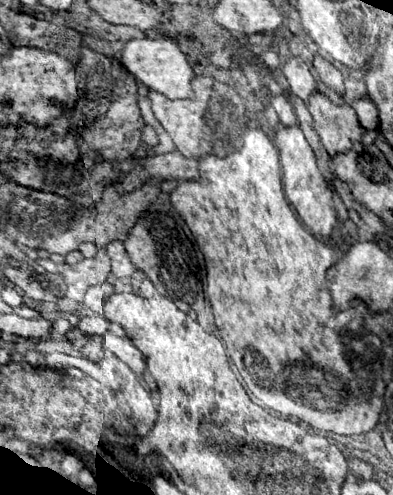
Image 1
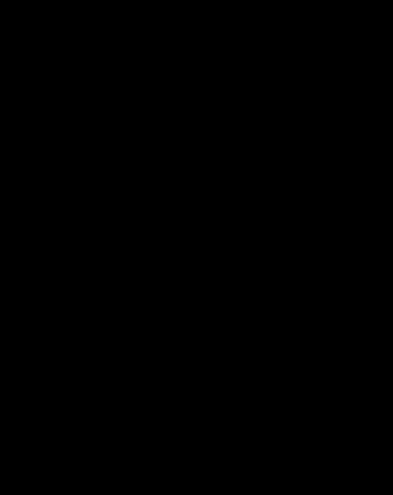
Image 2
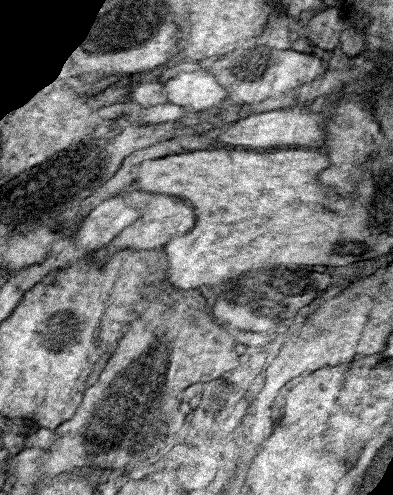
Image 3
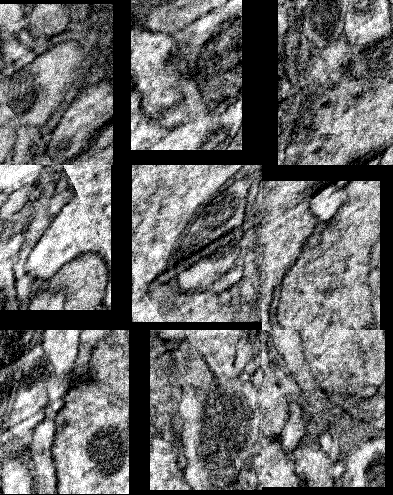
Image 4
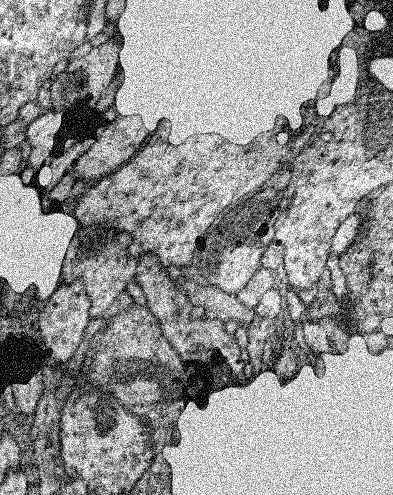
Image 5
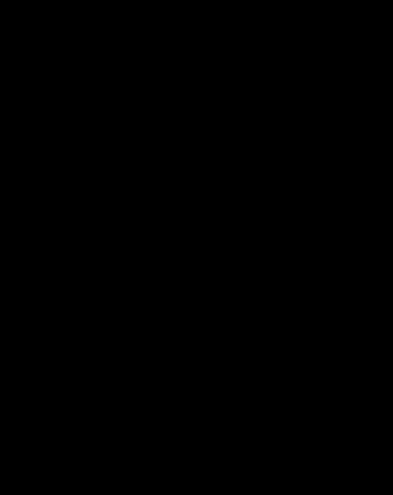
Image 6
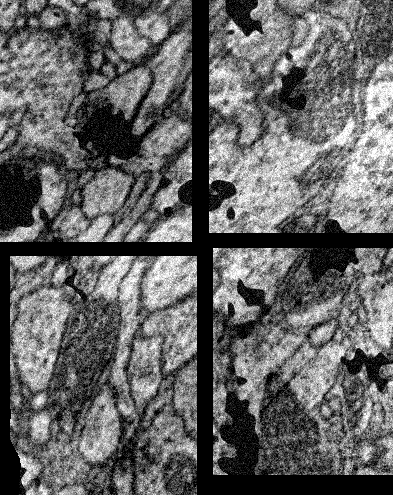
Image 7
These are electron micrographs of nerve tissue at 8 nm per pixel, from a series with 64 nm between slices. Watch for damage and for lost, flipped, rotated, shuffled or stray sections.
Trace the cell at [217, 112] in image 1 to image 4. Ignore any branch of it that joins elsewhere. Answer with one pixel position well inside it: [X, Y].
[85, 279]

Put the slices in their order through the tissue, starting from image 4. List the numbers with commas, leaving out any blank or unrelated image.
4, 3, 7, 5, 1

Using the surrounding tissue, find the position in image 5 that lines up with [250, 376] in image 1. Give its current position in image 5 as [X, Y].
[311, 118]

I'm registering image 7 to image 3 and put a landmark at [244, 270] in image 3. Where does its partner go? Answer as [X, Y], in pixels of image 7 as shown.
[287, 276]

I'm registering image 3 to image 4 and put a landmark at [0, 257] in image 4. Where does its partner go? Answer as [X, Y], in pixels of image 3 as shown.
[122, 142]

